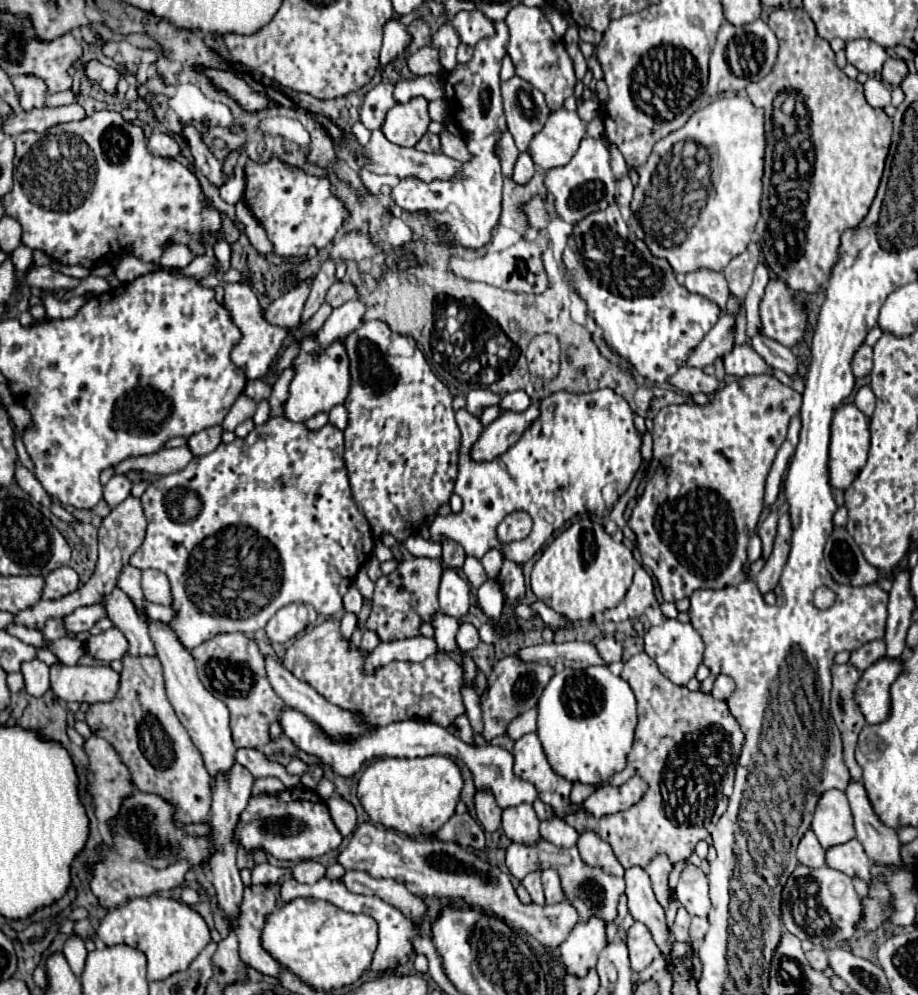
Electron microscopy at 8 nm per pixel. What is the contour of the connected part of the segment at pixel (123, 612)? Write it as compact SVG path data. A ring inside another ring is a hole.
M115 588L111 594L103 596L101 604L105 606L107 618L113 622L113 626L119 628L123 636L127 638L129 654L135 654L135 656L155 654L155 646L151 642L147 620L139 614L131 598L121 588Z

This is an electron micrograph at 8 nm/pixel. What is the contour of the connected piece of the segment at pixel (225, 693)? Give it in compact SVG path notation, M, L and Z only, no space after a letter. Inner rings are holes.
M217 634L191 650L199 680L231 712L231 732L237 748L263 748L269 744L269 724L283 710L283 700L271 690L263 670L263 654L245 634Z

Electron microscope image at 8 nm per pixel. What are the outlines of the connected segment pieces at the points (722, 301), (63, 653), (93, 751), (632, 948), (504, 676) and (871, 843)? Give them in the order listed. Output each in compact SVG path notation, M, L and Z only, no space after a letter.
M697 270L685 276L685 288L693 294L701 294L715 302L721 310L727 306L729 290L727 290L727 280L723 278L721 272L709 272L709 270Z
M69 636L49 642L47 648L49 648L63 664L67 664L67 666L77 664L77 660L85 654L83 642L79 642L79 640L75 640L75 638L69 638Z
M95 734L89 740L85 740L85 752L89 756L91 772L93 772L93 782L89 784L89 792L93 794L93 800L95 800L95 816L101 824L111 826L119 816L123 800L133 794L131 774L129 774L125 762L121 760L121 756L117 754L117 750L107 740L103 740Z
M635 922L629 928L629 936L627 936L627 948L629 948L629 960L631 960L631 970L641 972L645 970L659 954L659 946L653 942L651 932L647 930L645 924Z
M507 656L495 664L495 670L489 678L489 690L481 696L483 710L483 738L491 742L495 736L505 734L505 726L525 710L533 708L539 700L539 694L547 686L553 674L551 666L541 664L525 664L519 656Z
M849 782L845 794L847 794L851 810L853 810L857 840L861 840L869 860L879 866L893 866L893 868L899 866L901 864L901 856L899 856L901 842L899 842L895 830L889 828L887 824L883 824L879 820L879 816L875 814L873 804L871 804L863 784Z

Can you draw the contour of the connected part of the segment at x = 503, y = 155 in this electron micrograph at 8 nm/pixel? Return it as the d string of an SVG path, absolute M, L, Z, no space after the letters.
M505 130L505 132L501 134L501 138L499 138L499 142L497 142L497 152L495 152L495 154L497 154L499 160L501 160L503 174L505 174L505 176L511 176L511 174L513 174L513 164L515 164L517 156L519 156L519 150L517 150L517 146L515 146L509 130Z

